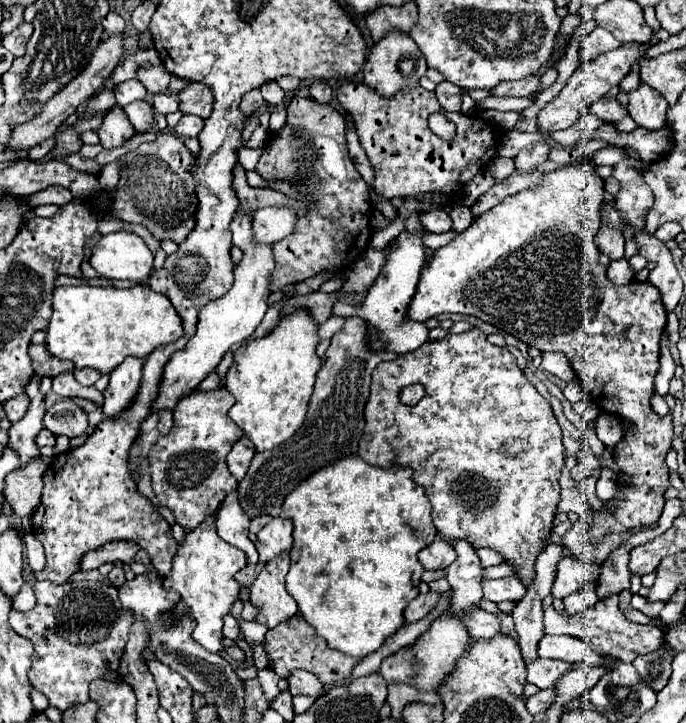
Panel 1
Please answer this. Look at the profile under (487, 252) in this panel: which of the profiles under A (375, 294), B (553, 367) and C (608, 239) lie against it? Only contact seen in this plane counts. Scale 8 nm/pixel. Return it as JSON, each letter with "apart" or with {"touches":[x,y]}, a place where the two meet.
{"A":{"touches":[413,297]},"B":{"touches":[565,357]},"C":{"touches":[595,238]}}

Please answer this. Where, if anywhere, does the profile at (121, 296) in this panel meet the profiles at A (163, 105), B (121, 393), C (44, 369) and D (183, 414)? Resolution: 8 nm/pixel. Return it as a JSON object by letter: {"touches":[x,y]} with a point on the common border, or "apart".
{"A":"apart","B":{"touches":[124,359]},"C":{"touches":[58,358]},"D":"apart"}

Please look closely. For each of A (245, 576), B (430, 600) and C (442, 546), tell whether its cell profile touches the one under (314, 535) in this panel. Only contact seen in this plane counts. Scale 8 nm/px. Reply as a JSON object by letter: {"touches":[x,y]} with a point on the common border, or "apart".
{"A":"apart","B":{"touches":[407,606]},"C":{"touches":[421,550]}}

